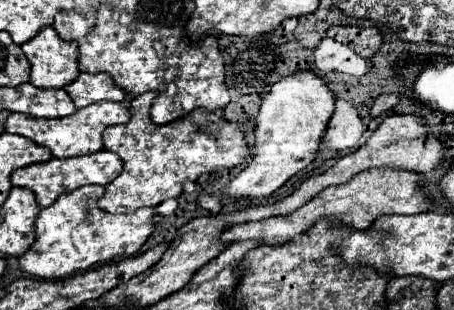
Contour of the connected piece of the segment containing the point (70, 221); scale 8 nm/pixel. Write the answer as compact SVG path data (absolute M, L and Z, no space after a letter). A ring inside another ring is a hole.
M86 185L74 193L62 195L54 205L42 209L36 219L36 243L20 259L20 267L32 277L64 279L92 265L138 253L154 231L154 207L142 207L126 215L110 215L98 209L98 199L102 195L102 185Z

